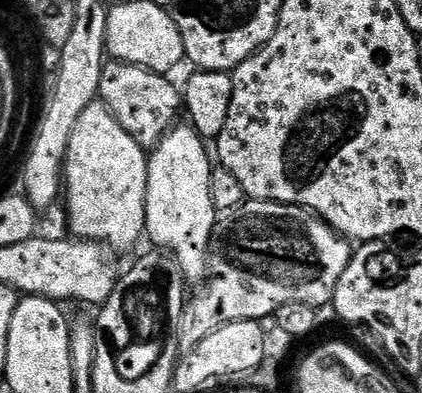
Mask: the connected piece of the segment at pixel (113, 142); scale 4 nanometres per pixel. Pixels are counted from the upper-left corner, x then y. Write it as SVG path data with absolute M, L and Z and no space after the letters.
M102 102L88 105L72 129L66 154L64 203L66 199L69 234L79 240L97 240L118 253L136 246L146 230L147 189L147 152L124 133L120 121Z

